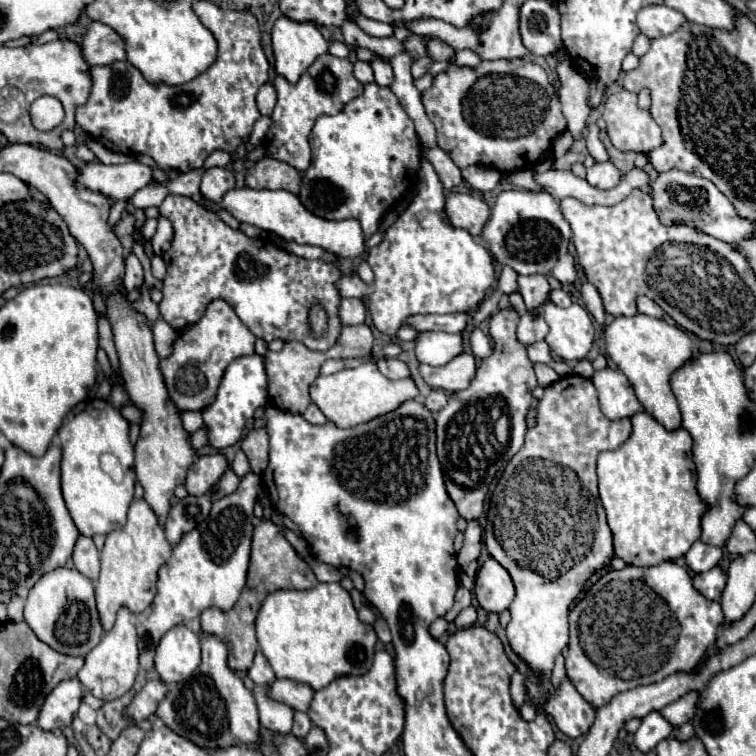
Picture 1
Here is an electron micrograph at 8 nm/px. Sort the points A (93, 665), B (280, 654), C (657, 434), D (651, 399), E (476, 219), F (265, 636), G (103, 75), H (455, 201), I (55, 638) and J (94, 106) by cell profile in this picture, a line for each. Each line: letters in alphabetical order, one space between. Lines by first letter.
A
B F
C
D
E H
G J
I

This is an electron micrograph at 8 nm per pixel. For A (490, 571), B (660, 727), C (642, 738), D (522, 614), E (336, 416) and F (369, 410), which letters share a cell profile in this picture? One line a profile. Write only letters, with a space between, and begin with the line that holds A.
A
B C
D
E F

